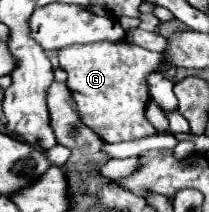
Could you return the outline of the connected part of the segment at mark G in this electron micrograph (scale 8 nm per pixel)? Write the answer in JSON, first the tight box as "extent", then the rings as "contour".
{"extent":[58,40,160,142],"contour":[[[130,40],[96,42],[84,46],[68,46],[58,50],[60,68],[68,74],[68,88],[78,108],[80,120],[92,128],[104,142],[136,140],[158,134],[144,118],[146,102],[150,100],[146,76],[160,66],[160,54],[144,50]]]}

